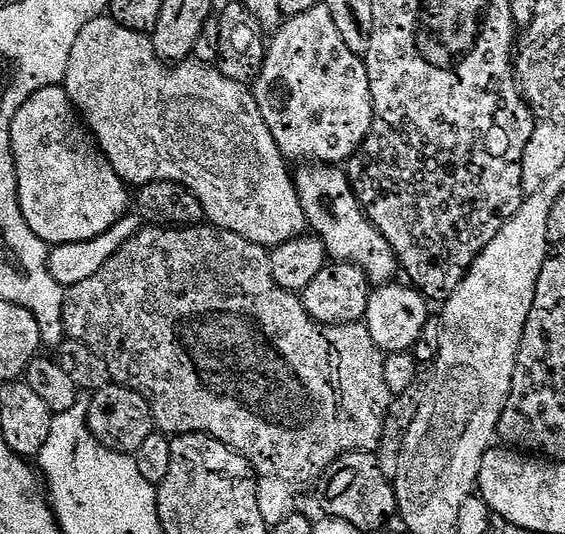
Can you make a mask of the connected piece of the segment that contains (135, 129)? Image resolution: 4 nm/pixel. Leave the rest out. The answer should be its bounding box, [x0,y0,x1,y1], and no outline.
[63,17,291,239]

